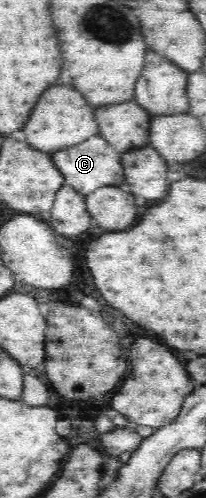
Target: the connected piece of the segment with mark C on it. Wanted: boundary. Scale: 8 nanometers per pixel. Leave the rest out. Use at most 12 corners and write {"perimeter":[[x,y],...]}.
{"perimeter":[[95,134],[51,152],[63,185],[86,197],[123,186],[119,149]]}

